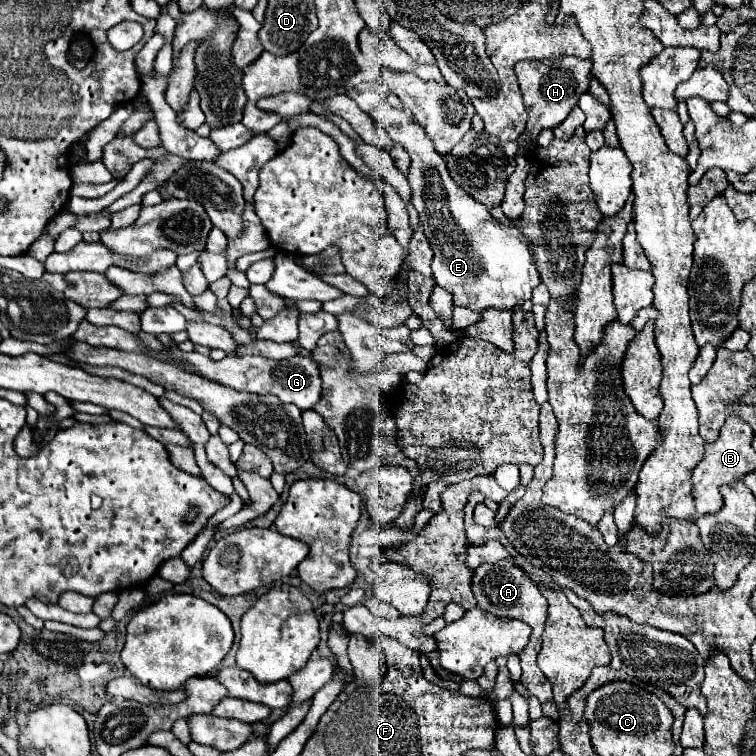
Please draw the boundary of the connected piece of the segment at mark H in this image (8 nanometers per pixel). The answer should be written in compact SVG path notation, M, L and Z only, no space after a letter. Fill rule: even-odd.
M558 57L558 59L540 59L540 61L516 63L518 85L520 85L524 105L528 111L526 131L520 137L522 147L536 145L536 137L542 129L554 129L578 105L580 95L584 95L588 91L590 65L592 63L588 59L578 59L578 57Z

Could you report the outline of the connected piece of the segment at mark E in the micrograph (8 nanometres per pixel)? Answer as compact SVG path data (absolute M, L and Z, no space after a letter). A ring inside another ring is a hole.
M382 103L370 111L370 117L376 121L376 125L380 125L390 135L394 143L400 143L410 153L412 167L408 173L408 183L412 187L412 205L416 207L420 215L422 231L428 237L430 247L434 251L434 259L432 259L434 279L440 287L452 293L454 305L470 307L472 311L482 311L488 307L512 309L514 305L522 305L526 299L530 299L532 291L540 283L540 275L534 265L534 253L532 253L530 241L520 231L514 231L498 223L496 219L492 219L492 215L488 213L484 205L474 201L468 193L464 193L464 189L460 189L454 183L454 179L448 175L446 161L434 151L434 145L426 137L426 131L410 115L394 109L388 103Z

